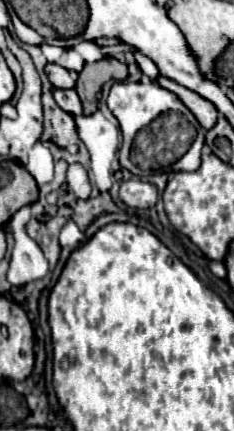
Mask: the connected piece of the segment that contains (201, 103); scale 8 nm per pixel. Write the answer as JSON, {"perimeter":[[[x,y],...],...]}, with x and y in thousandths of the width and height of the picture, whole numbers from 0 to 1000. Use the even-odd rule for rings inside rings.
{"perimeter":[[[671,176],[671,195],[688,204],[714,204],[714,209],[748,213],[782,232],[782,241],[825,260],[825,269],[842,274],[842,283],[876,302],[902,302],[919,292],[919,283],[927,283],[927,255],[868,223],[850,223],[842,213],[825,213],[825,209],[808,209],[808,204],[774,200],[774,195],[739,190],[739,186],[722,186],[722,181],[705,181],[705,176]]]}

